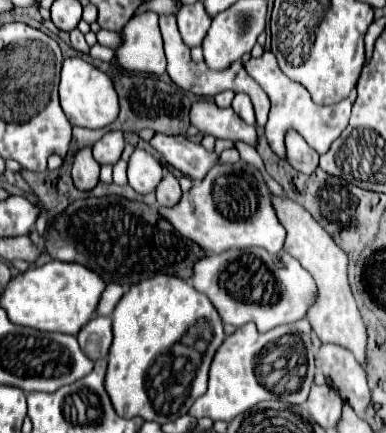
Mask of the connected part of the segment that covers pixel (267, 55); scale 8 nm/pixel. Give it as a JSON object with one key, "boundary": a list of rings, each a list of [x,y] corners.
{"boundary":[[[265,51],[259,59],[251,57],[245,63],[245,69],[271,99],[271,111],[269,111],[269,121],[265,125],[265,137],[267,137],[271,149],[279,157],[285,157],[283,139],[285,139],[285,131],[289,131],[289,129],[295,129],[297,133],[301,133],[303,139],[317,153],[325,153],[331,147],[331,143],[341,135],[345,125],[349,123],[349,115],[351,115],[351,101],[349,99],[343,99],[341,103],[329,105],[329,107],[315,105],[309,91],[305,91],[303,85],[299,85],[299,83],[291,81],[287,75],[283,75],[283,71],[277,67],[277,59],[271,51]]]}

